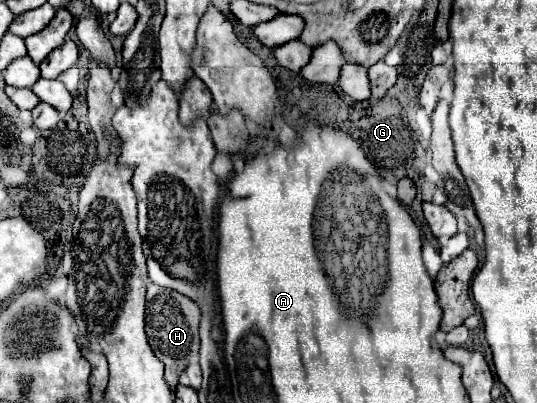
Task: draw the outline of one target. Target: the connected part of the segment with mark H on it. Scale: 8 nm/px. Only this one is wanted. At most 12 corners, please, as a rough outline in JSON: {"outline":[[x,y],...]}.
{"outline":[[156,284],[146,294],[146,336],[176,386],[198,354],[200,308]]}

